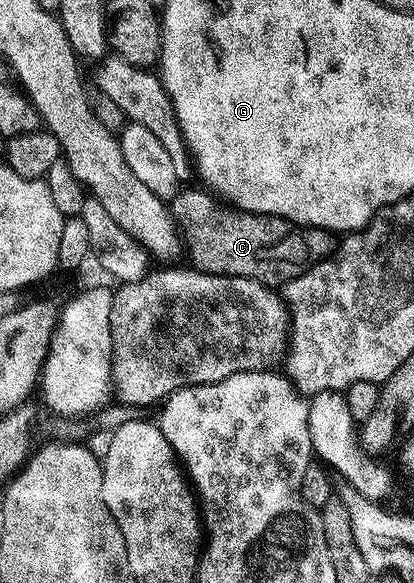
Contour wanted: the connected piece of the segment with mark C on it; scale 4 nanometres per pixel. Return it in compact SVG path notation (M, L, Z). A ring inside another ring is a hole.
M197 188L177 192L170 201L170 211L180 229L186 256L192 259L191 267L198 272L254 278L269 286L282 286L336 251L337 237L325 228L302 228L281 216L241 212L225 206L211 191Z

